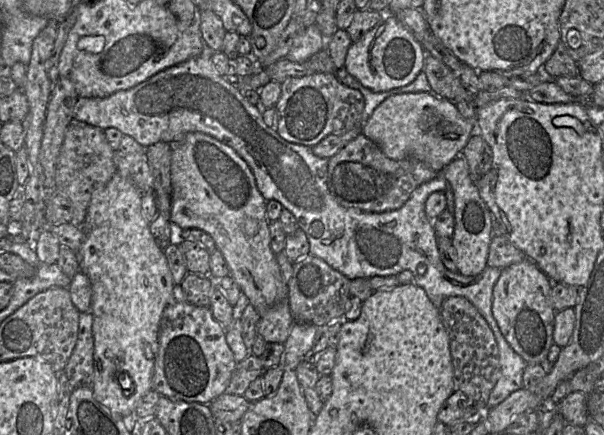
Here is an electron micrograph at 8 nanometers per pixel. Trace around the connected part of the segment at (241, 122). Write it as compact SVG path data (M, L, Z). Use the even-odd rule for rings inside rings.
M205 49L199 56L167 68L133 88L119 90L103 98L79 97L75 107L74 120L99 127L102 130L117 128L147 148L158 142L178 142L191 132L208 134L223 142L234 149L249 165L254 174L257 188L264 199L280 202L283 208L294 215L299 229L306 234L310 255L320 258L349 280L370 279L374 276L397 276L402 271L410 271L413 274L415 284L424 289L439 311L443 301L454 296L464 297L476 307L490 326L499 350L500 376L490 393L487 408L497 406L511 393L523 388L523 373L528 363L508 344L492 314L493 288L498 271L494 267L487 266L477 276L464 276L459 272L454 273L446 269L440 259L438 238L432 221L425 214L425 203L432 193L447 190L448 183L442 173L419 186L400 209L383 213L366 213L344 207L335 200L328 189L329 160L314 155L311 147L284 140L275 130L265 124L261 106L252 105L246 99L244 92L247 91L240 90L226 77L218 73L212 62L212 51Z

